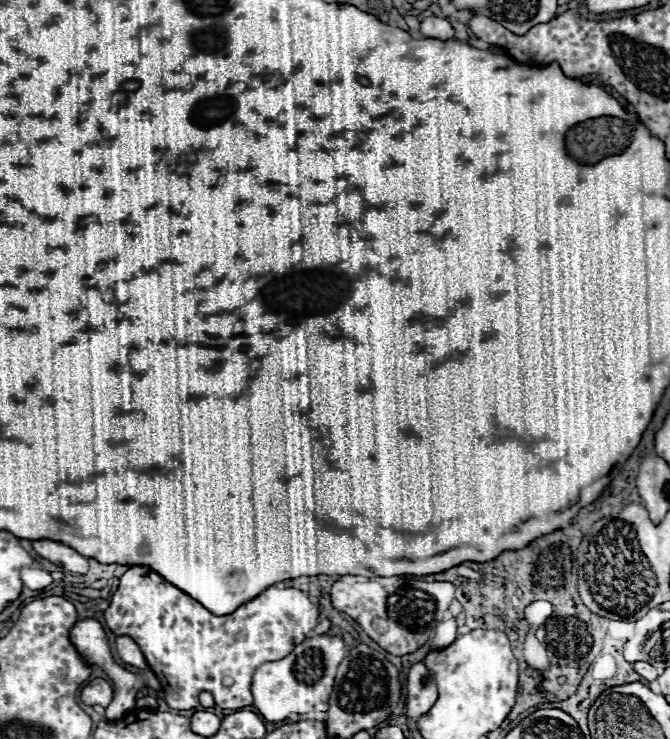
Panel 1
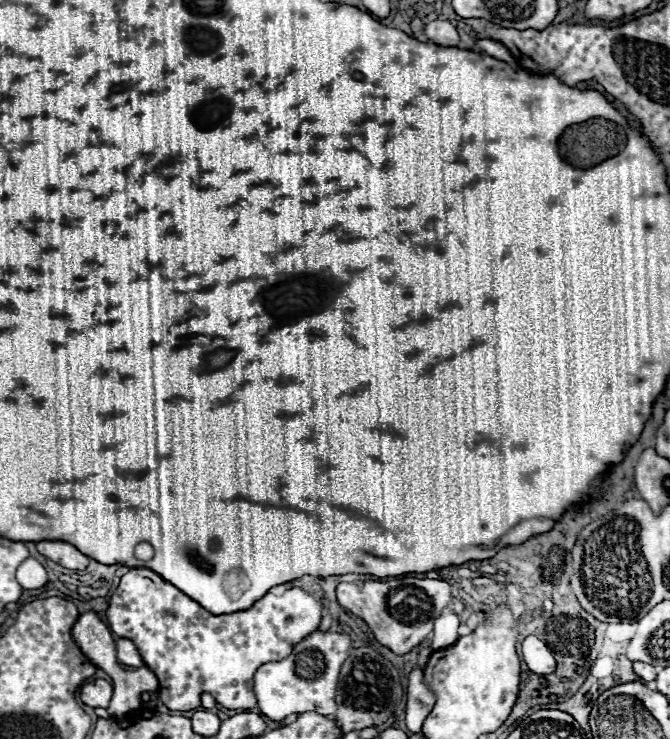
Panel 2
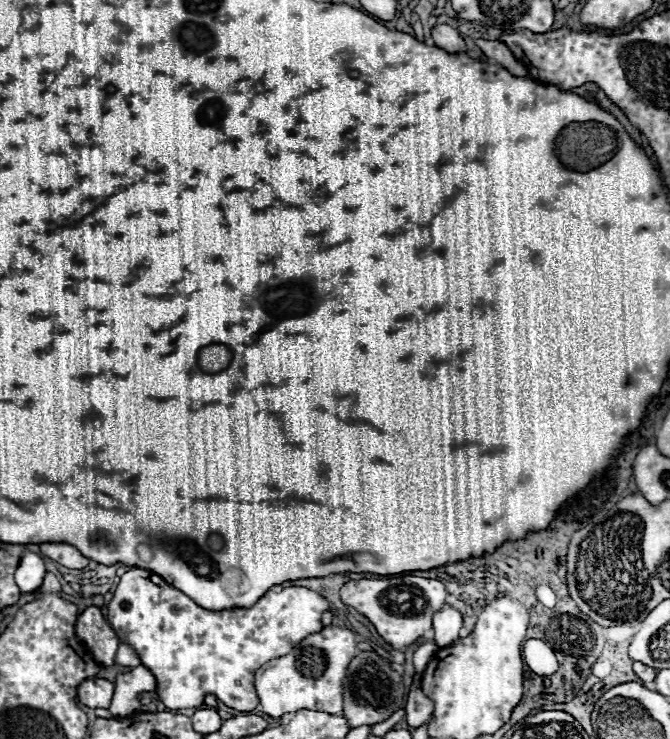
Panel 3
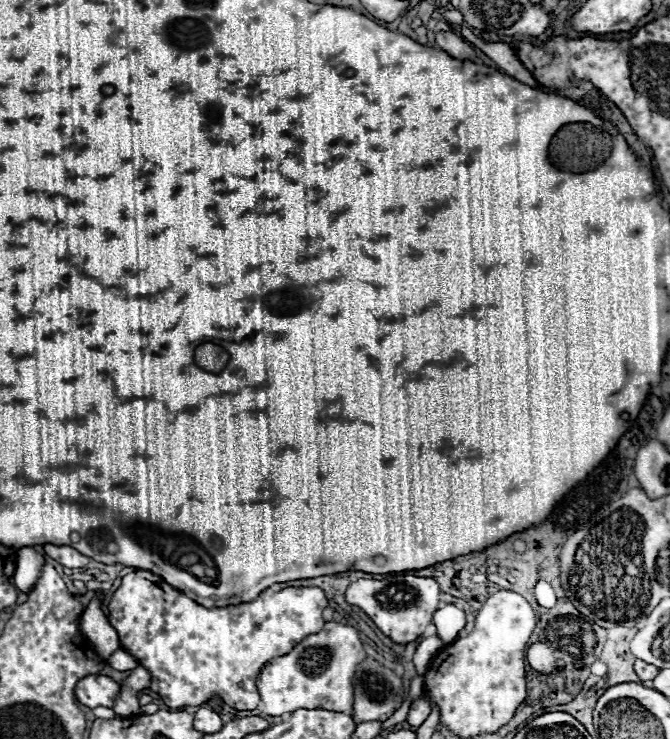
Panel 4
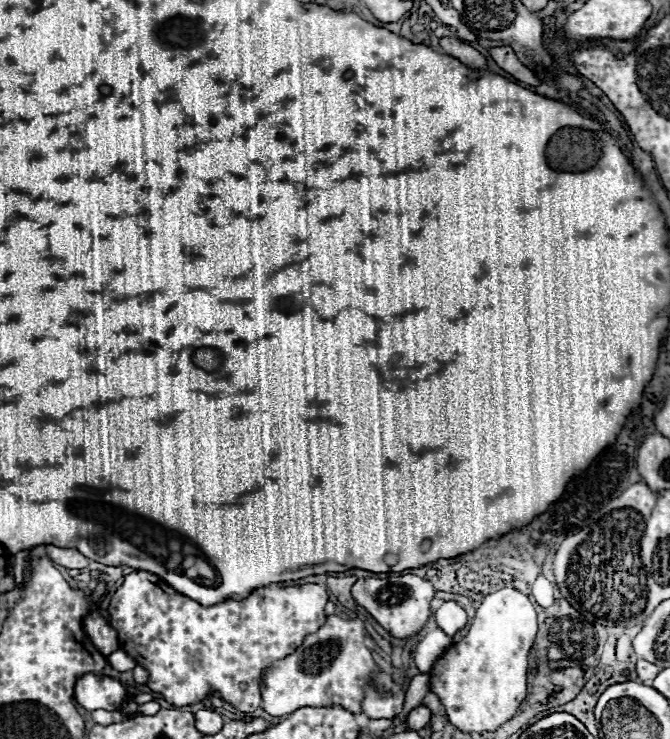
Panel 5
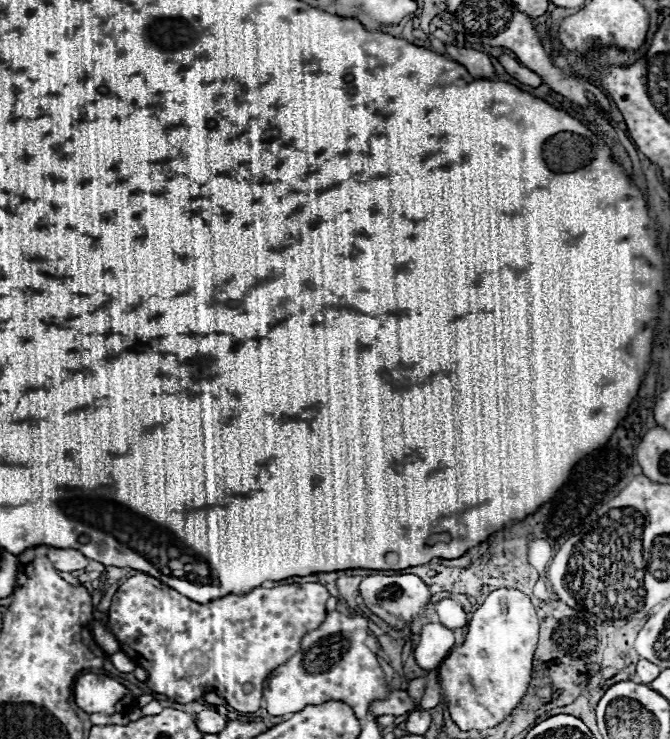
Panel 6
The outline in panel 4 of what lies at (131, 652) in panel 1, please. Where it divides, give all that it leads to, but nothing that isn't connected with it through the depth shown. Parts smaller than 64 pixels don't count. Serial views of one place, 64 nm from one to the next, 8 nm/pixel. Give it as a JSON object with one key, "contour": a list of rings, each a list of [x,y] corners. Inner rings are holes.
{"contour":[[[118,648],[110,658],[108,658],[108,664],[116,670],[132,670],[138,666],[138,662],[124,650],[124,648]]]}

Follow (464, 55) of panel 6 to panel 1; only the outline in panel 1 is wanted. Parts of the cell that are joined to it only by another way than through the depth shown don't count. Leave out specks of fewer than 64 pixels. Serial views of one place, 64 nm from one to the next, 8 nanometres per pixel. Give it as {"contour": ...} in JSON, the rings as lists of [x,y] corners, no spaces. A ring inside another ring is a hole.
{"contour":[[[426,18],[422,24],[420,24],[420,32],[426,36],[426,38],[436,38],[436,40],[454,40],[454,28],[448,20],[444,18]]]}

